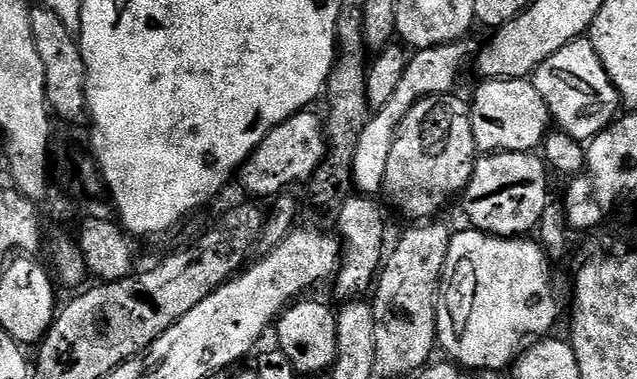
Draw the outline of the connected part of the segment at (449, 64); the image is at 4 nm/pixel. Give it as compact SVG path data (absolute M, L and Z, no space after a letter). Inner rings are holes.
M454 42L442 44L439 47L415 50L409 56L404 69L404 77L400 77L400 86L396 88L396 93L392 93L387 104L377 108L371 114L370 120L364 125L364 131L360 135L359 145L356 146L353 186L358 191L362 190L359 192L363 196L374 197L383 190L382 182L384 173L388 169L388 153L392 153L394 132L404 121L404 117L408 117L410 110L420 100L430 95L449 95L455 90L454 86L457 85L458 78L462 75L462 66L469 59L471 62L476 51L476 47L468 42Z

